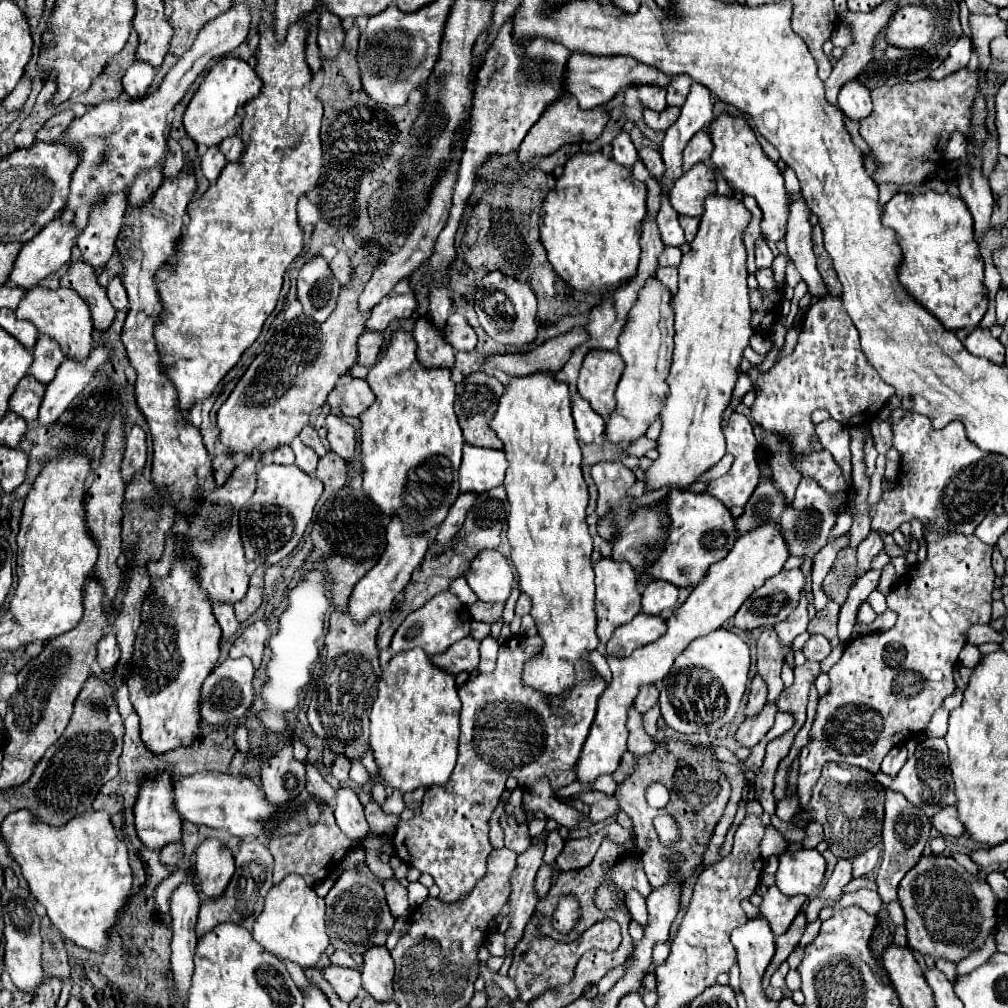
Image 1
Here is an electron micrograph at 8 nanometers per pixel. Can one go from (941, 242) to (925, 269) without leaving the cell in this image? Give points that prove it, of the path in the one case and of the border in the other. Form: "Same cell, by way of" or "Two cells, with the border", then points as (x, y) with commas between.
Same cell, by way of (932, 262)

